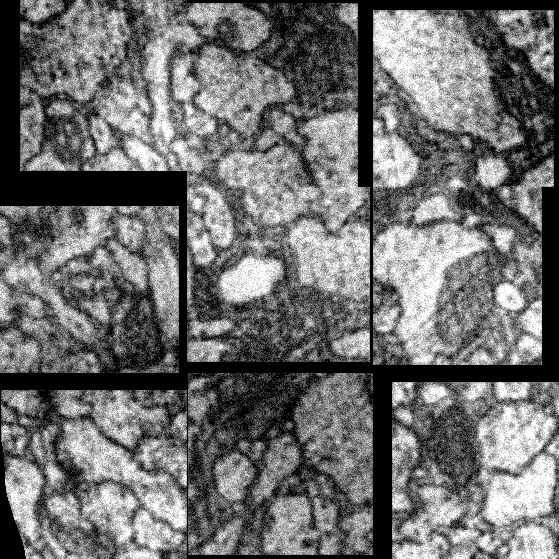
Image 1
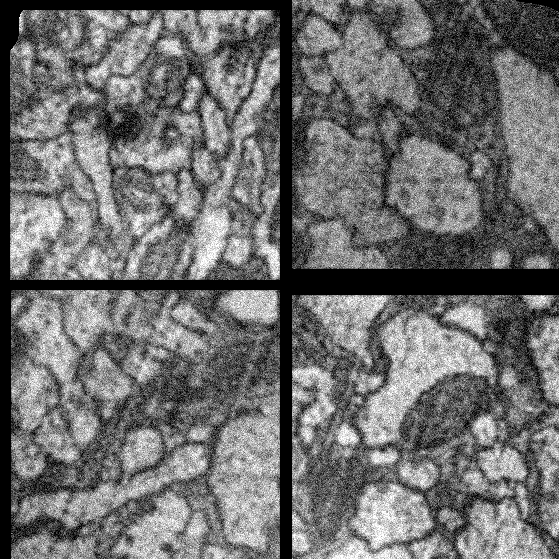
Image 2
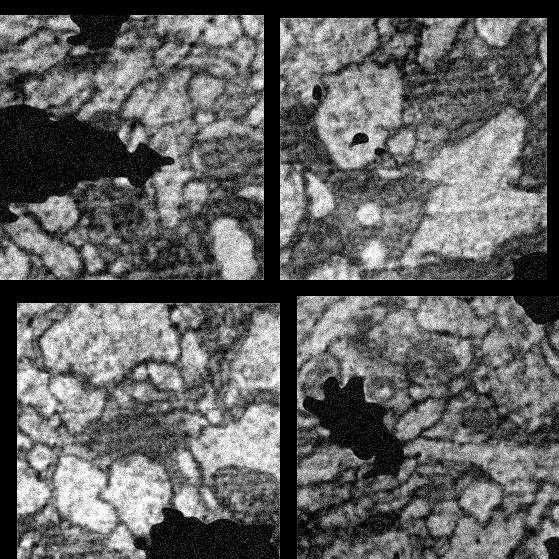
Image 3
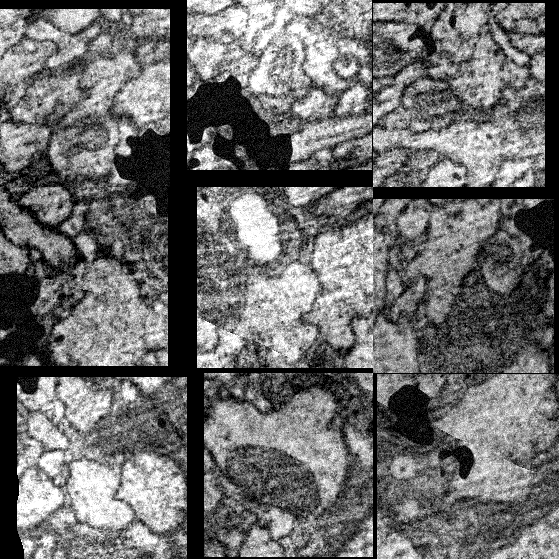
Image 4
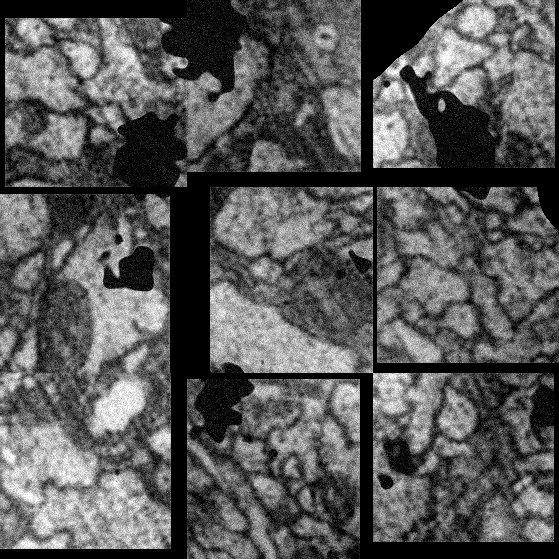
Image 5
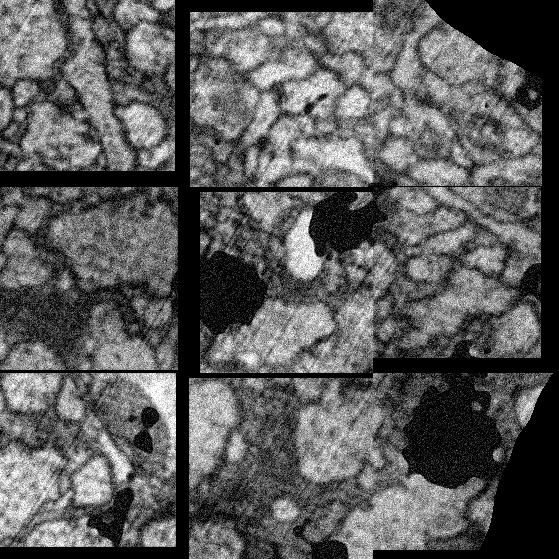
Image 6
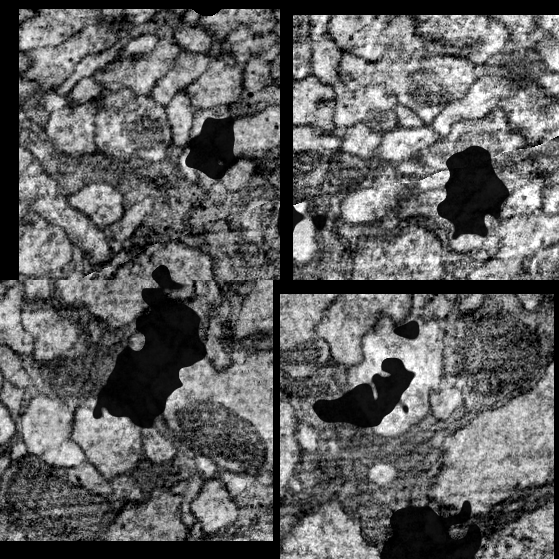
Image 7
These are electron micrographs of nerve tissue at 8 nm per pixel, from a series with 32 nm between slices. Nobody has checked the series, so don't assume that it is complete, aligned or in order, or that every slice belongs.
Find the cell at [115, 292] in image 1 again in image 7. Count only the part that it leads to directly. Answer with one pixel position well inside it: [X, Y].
[311, 104]

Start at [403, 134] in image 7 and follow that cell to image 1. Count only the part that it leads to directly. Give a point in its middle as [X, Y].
[132, 232]

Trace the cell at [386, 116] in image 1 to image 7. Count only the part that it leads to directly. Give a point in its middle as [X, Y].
[443, 404]

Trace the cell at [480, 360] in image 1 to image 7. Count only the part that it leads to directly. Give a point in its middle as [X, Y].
[158, 449]

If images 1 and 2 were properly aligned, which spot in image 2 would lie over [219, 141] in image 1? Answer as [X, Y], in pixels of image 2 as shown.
[329, 106]

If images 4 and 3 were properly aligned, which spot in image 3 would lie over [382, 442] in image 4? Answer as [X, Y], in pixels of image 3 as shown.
[352, 184]

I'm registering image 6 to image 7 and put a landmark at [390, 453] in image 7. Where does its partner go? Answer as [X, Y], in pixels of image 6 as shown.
[303, 494]

